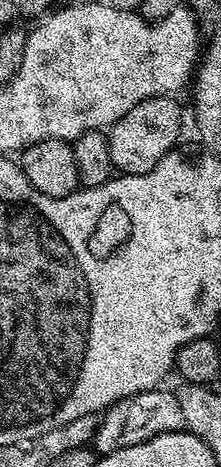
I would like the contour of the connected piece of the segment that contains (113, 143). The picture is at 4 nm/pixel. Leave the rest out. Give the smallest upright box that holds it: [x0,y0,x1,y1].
[107,96,180,174]

